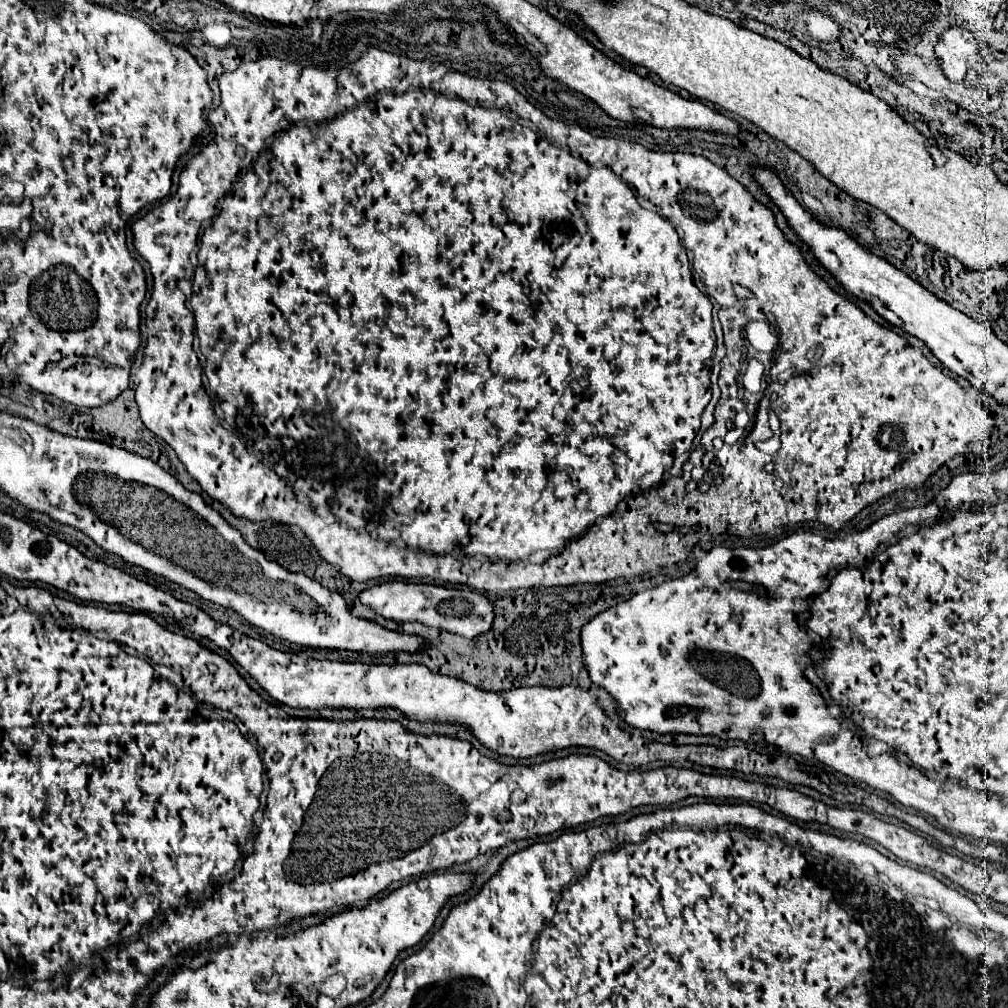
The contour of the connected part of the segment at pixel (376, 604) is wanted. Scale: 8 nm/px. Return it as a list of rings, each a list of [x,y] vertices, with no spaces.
[[[385,581],[373,585],[359,593],[357,597],[363,605],[367,605],[375,615],[393,621],[417,621],[431,629],[449,631],[467,639],[473,639],[485,633],[493,621],[493,601],[483,597],[481,593],[467,587],[443,587],[443,585],[425,585],[425,583],[405,583],[405,581]]]

